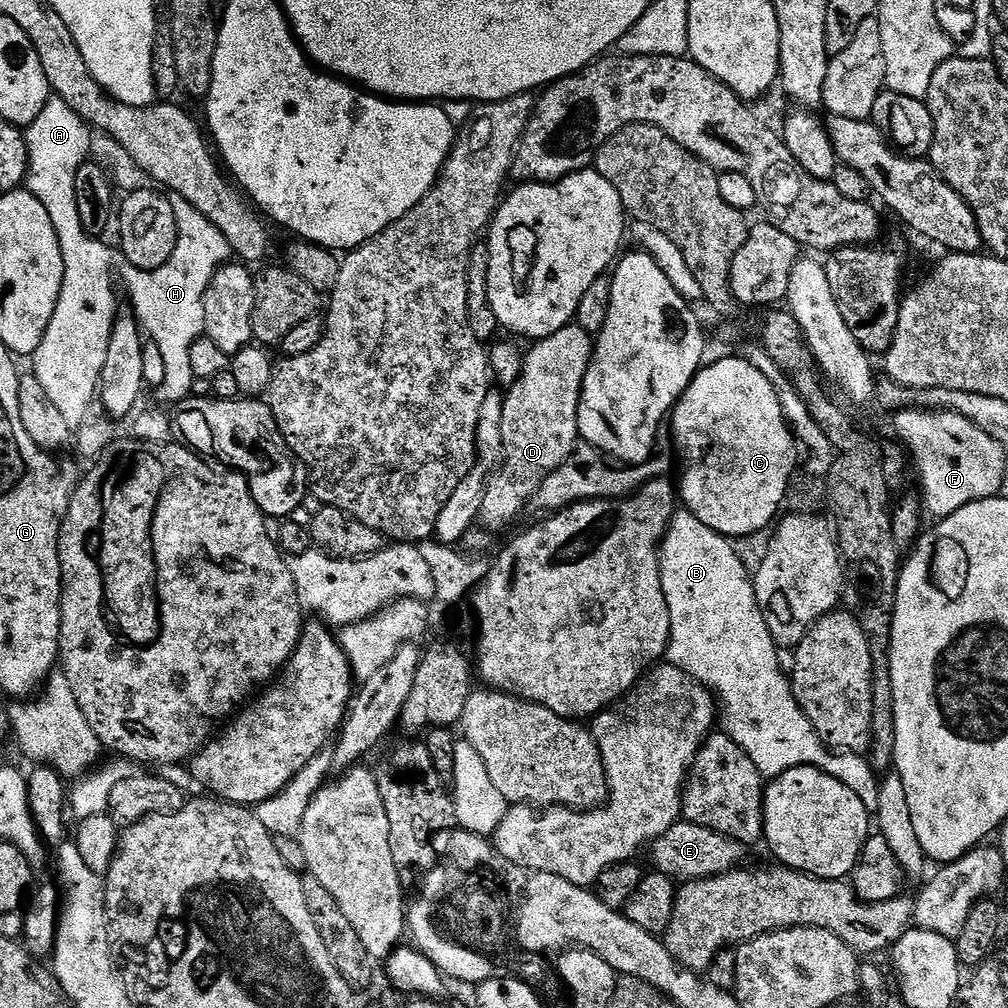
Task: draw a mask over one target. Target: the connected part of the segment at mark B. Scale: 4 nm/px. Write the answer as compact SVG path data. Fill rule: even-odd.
M677 511L668 523L668 533L660 545L660 573L662 590L670 610L670 638L666 653L667 663L675 664L689 672L700 683L712 689L717 701L722 705L722 716L728 719L726 731L737 740L748 756L758 766L761 776L775 778L786 770L810 764L831 773L862 798L870 810L878 806L881 781L877 769L856 750L833 750L826 746L812 717L794 691L793 681L786 668L780 665L778 645L772 636L769 617L756 597L753 573L748 572L742 557L729 537L716 532L706 522L702 522L693 512Z

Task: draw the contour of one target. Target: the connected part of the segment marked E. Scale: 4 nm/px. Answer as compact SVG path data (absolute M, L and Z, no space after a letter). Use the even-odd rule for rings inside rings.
M678 822L652 841L651 852L652 860L656 863L653 864L655 871L665 872L667 876L687 882L704 880L707 876L717 876L718 873L737 867L743 861L740 859L743 858L746 848L739 840L732 840L712 828L691 822Z

